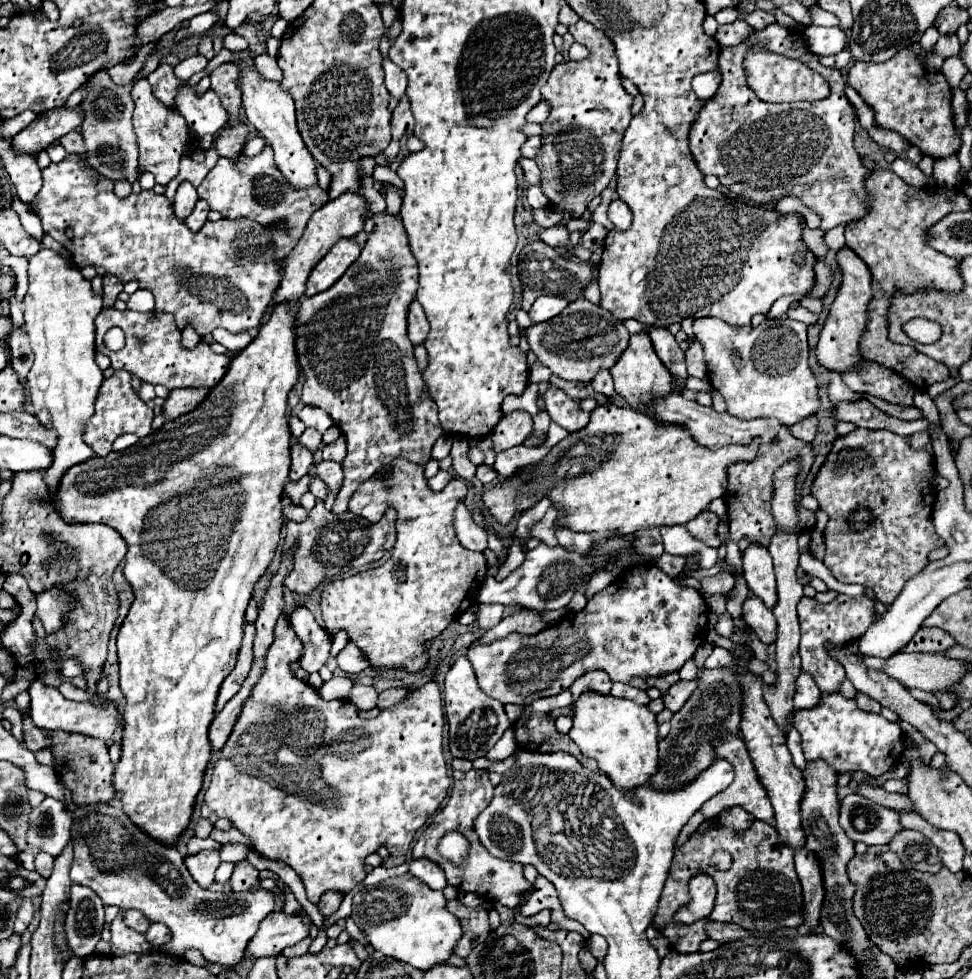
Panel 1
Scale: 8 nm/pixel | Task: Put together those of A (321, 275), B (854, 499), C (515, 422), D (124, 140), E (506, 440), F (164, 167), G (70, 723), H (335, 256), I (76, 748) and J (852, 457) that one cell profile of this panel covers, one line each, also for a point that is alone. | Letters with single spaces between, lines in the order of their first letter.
A H
B J
C E
D
F
G
I

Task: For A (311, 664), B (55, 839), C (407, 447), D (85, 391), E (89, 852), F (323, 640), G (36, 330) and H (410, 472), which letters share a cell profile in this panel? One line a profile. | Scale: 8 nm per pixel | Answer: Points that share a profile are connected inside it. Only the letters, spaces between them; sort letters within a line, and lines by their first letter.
A F
B
C
D G
E
H

